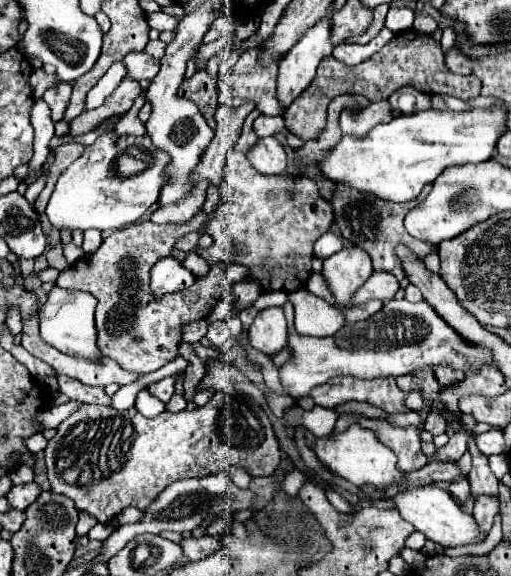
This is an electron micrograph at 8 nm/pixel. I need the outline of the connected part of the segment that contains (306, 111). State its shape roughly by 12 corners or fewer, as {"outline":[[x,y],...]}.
{"outline":[[408,29],[366,63],[322,59],[284,113],[304,141],[336,95],[382,101],[406,85],[476,99],[478,77],[446,67],[438,41]]}

